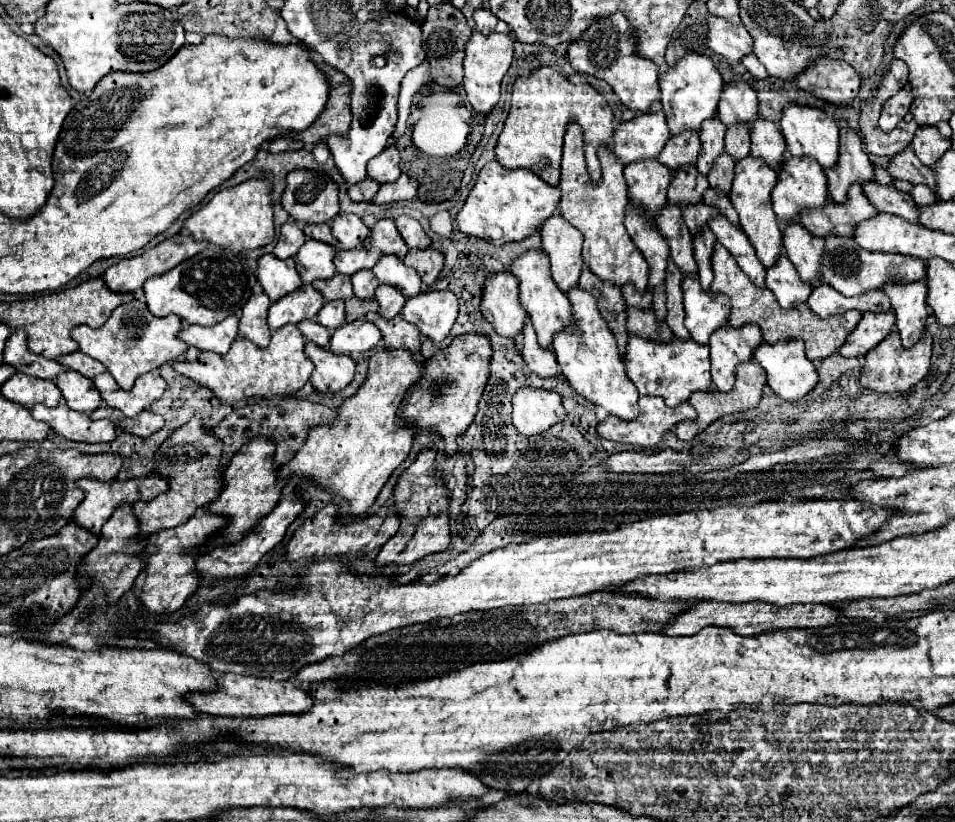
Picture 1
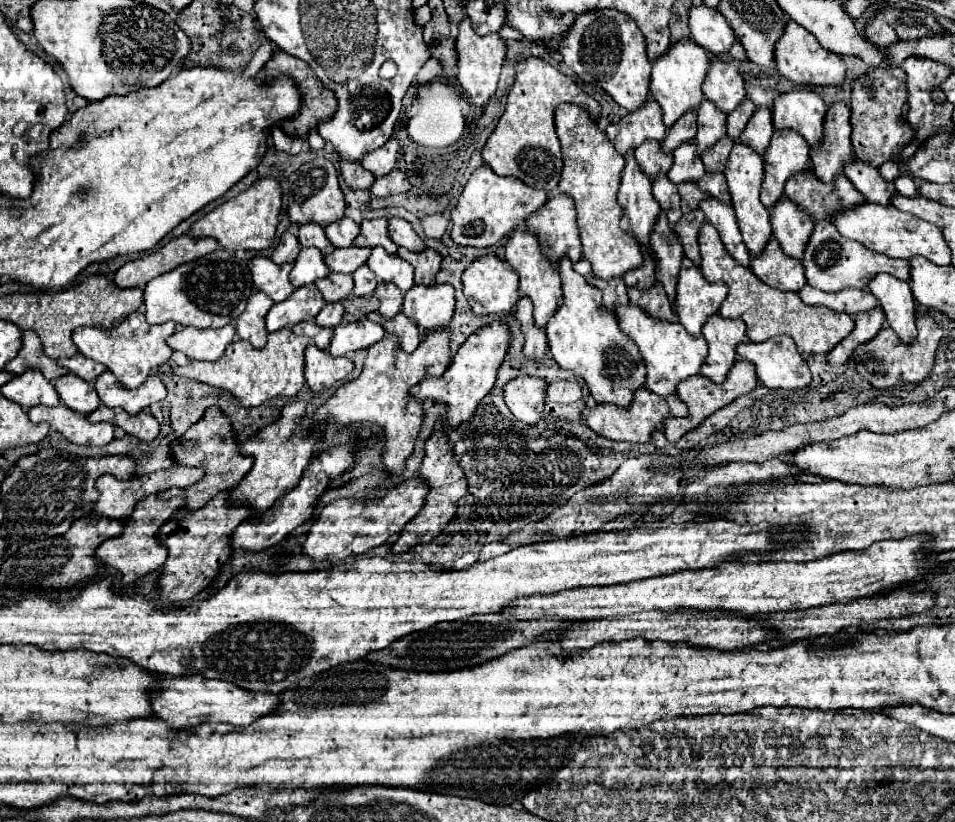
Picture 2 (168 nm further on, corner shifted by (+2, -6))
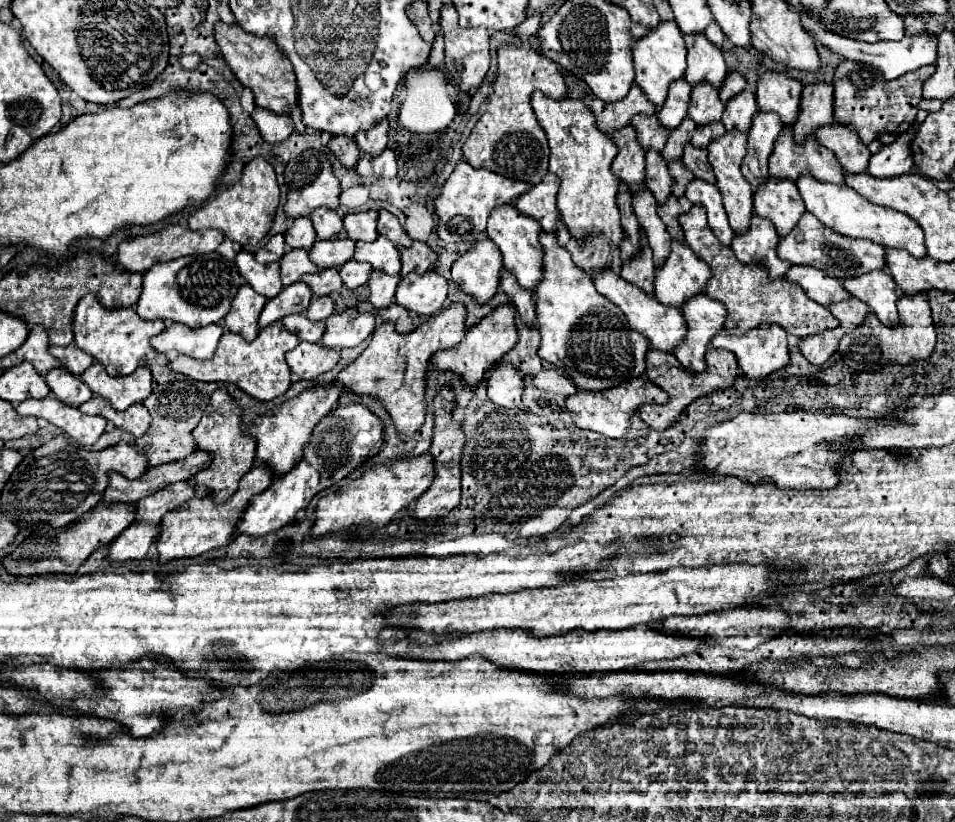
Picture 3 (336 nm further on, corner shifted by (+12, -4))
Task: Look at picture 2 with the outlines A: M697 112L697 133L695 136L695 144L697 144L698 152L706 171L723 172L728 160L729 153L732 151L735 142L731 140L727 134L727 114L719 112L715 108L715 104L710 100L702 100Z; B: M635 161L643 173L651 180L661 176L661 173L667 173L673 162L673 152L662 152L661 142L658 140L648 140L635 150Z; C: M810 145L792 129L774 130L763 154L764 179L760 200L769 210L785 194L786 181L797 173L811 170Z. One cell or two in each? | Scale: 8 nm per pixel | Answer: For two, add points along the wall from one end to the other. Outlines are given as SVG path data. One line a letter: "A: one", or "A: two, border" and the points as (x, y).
A: two, border (726, 134), (711, 147), (706, 148), (700, 153)
B: one
C: one

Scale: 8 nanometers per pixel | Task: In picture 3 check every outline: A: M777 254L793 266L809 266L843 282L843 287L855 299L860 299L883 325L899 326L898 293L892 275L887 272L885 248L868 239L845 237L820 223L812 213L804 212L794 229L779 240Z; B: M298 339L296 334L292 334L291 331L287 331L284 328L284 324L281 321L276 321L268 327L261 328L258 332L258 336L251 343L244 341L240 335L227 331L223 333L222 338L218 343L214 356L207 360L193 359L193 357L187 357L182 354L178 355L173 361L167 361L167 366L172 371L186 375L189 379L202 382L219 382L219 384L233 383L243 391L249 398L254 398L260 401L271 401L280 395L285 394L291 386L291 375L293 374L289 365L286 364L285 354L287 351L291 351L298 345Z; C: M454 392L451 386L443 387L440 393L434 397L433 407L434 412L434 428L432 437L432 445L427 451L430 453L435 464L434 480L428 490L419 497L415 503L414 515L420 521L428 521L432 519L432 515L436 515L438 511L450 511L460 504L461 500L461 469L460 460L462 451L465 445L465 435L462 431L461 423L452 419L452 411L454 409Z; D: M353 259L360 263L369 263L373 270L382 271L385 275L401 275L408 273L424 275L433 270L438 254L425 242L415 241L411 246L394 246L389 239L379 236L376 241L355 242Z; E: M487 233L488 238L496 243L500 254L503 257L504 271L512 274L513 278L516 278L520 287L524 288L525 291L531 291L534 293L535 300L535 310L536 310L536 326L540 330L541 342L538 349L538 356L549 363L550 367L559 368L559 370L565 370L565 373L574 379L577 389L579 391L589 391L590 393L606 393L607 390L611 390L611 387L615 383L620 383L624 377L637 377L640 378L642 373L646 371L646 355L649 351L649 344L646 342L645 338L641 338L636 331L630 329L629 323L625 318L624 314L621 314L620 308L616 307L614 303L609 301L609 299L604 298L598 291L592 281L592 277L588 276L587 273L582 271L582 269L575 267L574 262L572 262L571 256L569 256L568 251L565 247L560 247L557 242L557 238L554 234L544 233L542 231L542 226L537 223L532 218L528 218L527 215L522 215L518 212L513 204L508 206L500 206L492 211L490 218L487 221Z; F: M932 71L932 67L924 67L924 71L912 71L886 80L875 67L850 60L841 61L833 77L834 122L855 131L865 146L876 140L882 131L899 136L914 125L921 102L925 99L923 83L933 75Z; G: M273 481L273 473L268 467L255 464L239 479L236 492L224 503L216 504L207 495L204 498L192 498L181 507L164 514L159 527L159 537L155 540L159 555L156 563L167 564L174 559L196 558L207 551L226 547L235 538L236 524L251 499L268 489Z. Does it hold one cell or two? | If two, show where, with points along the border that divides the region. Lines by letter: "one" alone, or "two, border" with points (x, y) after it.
A: two, border (886, 270), (870, 270), (864, 274), (848, 278), (843, 282)
B: one
C: one
D: two, border (397, 246), (400, 260), (400, 274)
E: two, border (542, 231), (539, 242), (543, 248), (543, 276), (534, 292)
F: one
G: one

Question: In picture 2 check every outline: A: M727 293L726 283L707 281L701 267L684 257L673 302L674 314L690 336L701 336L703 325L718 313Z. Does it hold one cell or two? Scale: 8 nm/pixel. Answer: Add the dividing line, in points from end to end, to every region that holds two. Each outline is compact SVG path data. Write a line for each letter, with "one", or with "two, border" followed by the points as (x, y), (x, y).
A: one

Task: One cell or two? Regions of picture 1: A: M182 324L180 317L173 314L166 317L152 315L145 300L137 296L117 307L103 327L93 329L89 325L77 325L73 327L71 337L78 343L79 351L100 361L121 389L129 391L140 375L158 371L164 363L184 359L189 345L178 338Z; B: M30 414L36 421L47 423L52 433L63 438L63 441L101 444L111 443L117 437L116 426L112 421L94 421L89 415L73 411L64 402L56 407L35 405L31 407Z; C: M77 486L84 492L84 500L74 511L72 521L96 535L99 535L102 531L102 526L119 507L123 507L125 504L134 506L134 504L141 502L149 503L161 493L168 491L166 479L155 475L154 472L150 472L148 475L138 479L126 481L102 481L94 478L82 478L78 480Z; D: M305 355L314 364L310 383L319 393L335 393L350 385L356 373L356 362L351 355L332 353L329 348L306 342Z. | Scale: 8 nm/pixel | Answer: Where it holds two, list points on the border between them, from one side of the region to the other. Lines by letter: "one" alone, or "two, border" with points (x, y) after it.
A: one
B: one
C: one
D: one

